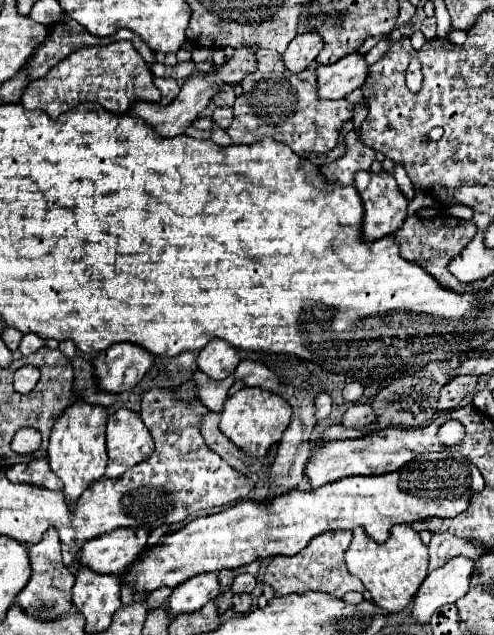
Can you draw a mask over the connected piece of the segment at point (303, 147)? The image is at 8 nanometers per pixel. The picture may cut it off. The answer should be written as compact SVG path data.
M261 49L259 67L243 81L243 95L235 99L235 117L227 129L233 143L255 143L273 137L289 145L297 155L315 151L329 153L339 139L343 121L351 119L353 105L347 99L329 101L317 95L317 73L307 67L301 73L291 73L277 51Z

